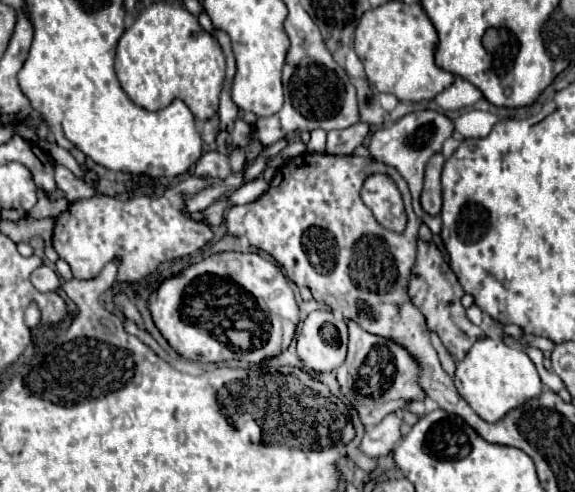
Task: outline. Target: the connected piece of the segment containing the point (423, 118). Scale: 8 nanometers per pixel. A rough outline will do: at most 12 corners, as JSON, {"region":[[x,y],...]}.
{"region":[[415,111],[375,131],[369,155],[395,167],[413,209],[433,234],[440,215],[420,204],[427,161],[441,153],[453,123]]}

